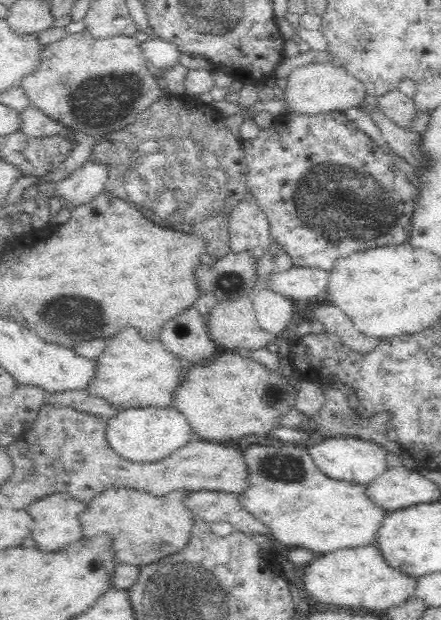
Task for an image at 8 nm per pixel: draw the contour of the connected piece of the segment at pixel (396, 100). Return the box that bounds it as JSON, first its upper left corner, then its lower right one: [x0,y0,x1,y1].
[377,88,419,132]

